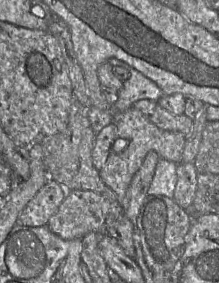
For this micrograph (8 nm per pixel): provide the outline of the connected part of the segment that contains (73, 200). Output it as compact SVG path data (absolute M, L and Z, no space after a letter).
M67 191L66 197L57 212L47 223L48 229L64 240L82 239L93 232L102 232L105 225L104 200L94 191Z

